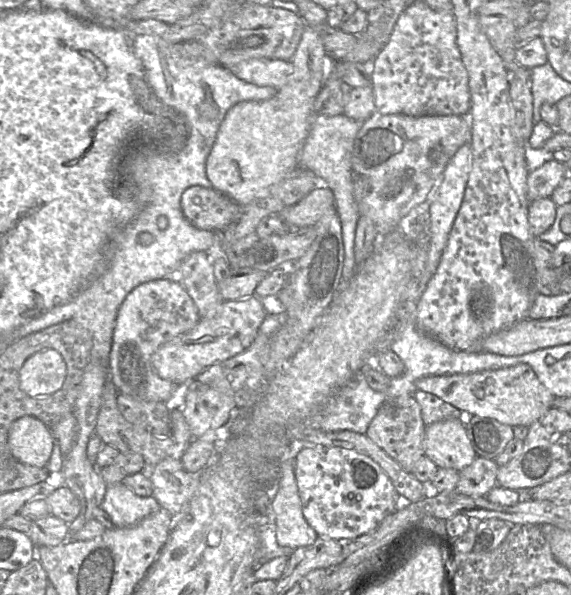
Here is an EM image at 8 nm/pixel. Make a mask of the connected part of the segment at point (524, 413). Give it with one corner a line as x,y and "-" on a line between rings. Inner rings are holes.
525,363
475,373
425,376
417,379
415,385
418,390
434,394
467,416
492,418
511,427
529,427
552,407
555,399

